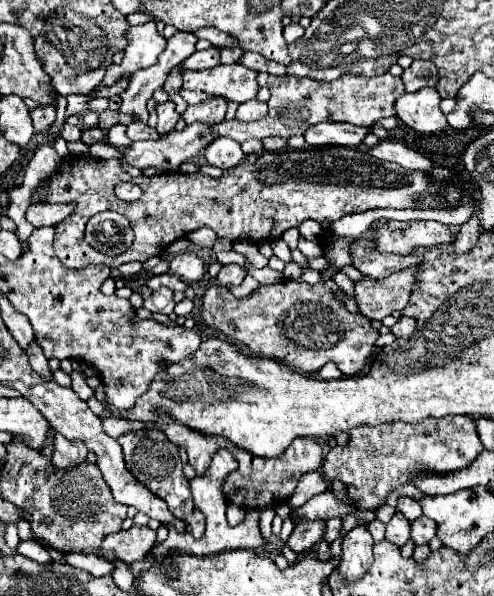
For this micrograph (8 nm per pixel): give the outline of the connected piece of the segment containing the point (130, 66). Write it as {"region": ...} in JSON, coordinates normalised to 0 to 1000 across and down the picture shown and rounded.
{"region":[[[302,35],[294,42],[261,45],[253,62],[257,62],[257,79],[249,82],[253,96],[241,109],[225,106],[217,112],[217,126],[204,136],[204,143],[213,143],[213,146],[233,143],[257,122],[273,122],[289,112],[314,109],[314,99],[334,82],[334,65],[318,55],[310,35]]]}

